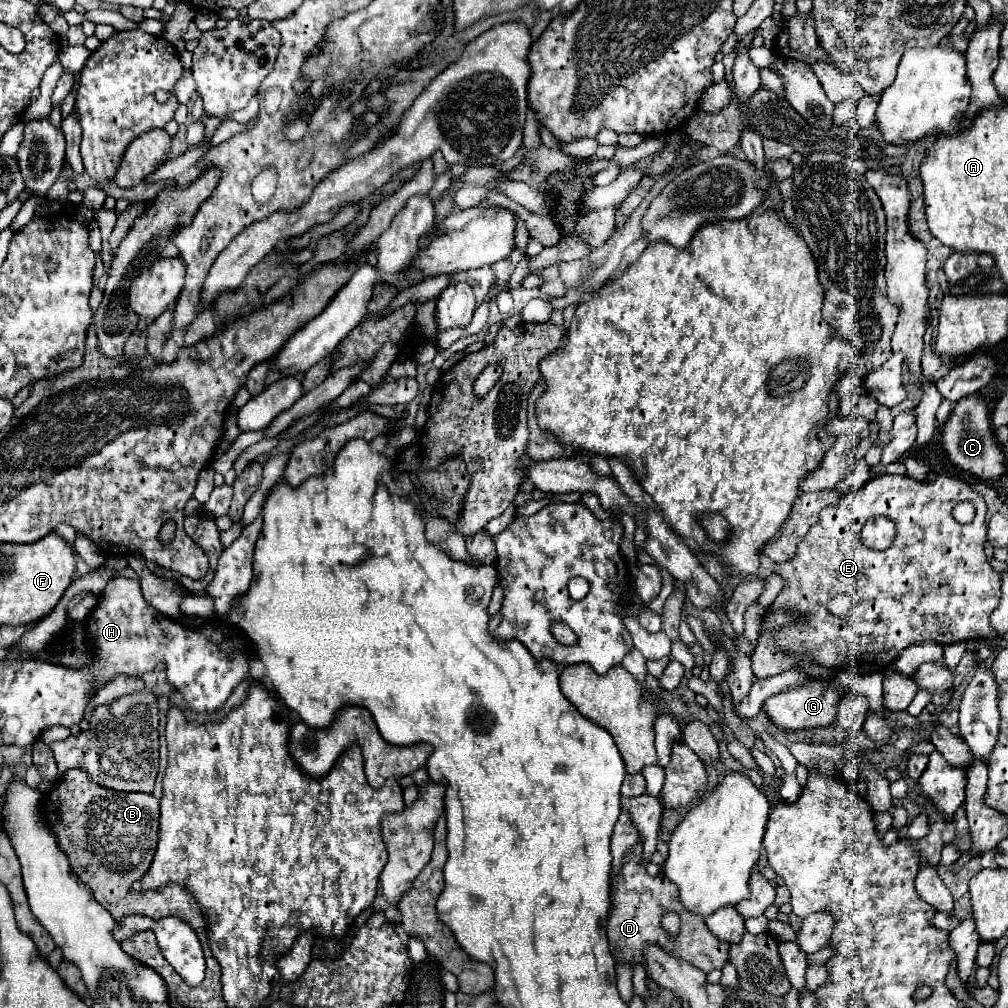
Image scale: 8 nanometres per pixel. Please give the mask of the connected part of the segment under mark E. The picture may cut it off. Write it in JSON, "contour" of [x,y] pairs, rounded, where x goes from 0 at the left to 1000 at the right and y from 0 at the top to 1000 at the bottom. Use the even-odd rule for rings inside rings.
{"contour":[[[871,470],[851,488],[837,490],[829,502],[817,504],[812,520],[808,520],[792,540],[790,552],[768,562],[768,569],[778,575],[778,583],[764,603],[786,609],[786,615],[780,619],[780,623],[768,625],[766,633],[778,647],[802,651],[810,661],[857,671],[879,665],[895,645],[911,637],[931,637],[938,641],[954,635],[988,631],[982,621],[982,609],[992,597],[994,571],[980,560],[976,540],[978,498],[956,476],[931,470],[925,478],[913,478],[903,472]],[[952,496],[966,498],[966,518],[950,520],[944,514],[944,504]],[[873,510],[889,518],[889,534],[881,546],[869,548],[853,540],[853,528],[861,514]],[[829,589],[841,589],[845,595],[845,603],[839,613],[831,613],[819,603]]]}

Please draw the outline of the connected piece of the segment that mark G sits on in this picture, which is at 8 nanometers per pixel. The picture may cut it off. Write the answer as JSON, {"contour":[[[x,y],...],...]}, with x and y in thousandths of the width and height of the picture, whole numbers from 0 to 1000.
{"contour":[[[804,675],[800,681],[784,683],[776,688],[770,688],[762,692],[756,698],[758,708],[764,712],[764,716],[776,724],[802,724],[802,722],[819,722],[829,714],[829,696],[831,696],[829,683],[823,681],[819,675]]]}

